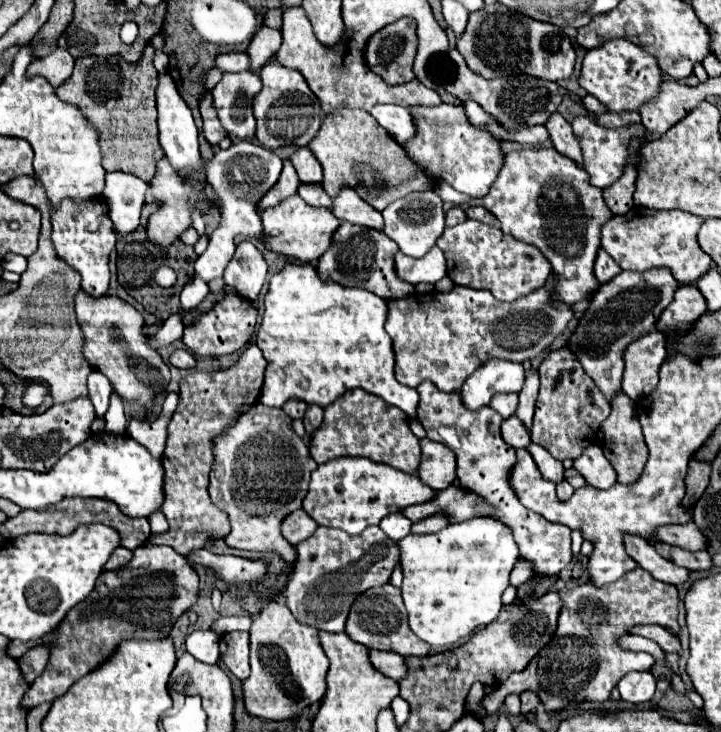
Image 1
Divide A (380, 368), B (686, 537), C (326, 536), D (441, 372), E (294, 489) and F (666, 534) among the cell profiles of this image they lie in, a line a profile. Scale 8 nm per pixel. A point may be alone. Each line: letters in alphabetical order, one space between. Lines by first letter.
A
B F
C
D
E

